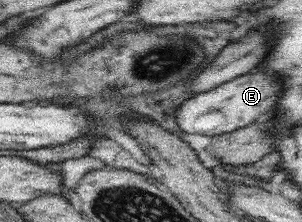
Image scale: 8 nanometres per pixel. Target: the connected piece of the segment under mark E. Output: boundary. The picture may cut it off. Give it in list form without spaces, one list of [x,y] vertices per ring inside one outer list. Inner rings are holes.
[[[250,72],[216,86],[212,92],[190,97],[176,111],[176,118],[180,128],[186,133],[214,136],[244,128],[256,120],[268,120],[272,116],[270,112],[276,94],[280,94],[280,88],[268,74],[260,76],[260,72]]]

